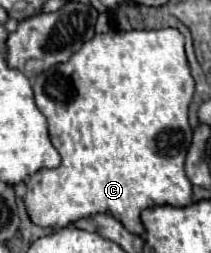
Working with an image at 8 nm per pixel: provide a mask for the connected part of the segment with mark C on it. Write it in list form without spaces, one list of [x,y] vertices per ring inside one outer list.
[[[160,28],[160,30],[130,30],[130,32],[108,32],[108,34],[96,34],[90,42],[86,42],[76,54],[72,54],[72,58],[64,64],[52,66],[50,70],[44,70],[42,74],[36,76],[34,80],[34,98],[36,98],[36,106],[38,110],[46,116],[48,120],[48,132],[50,132],[50,140],[56,146],[58,154],[62,156],[62,164],[54,170],[38,170],[36,174],[32,174],[28,178],[28,192],[24,196],[24,204],[28,210],[30,220],[36,226],[44,226],[44,228],[54,228],[54,226],[68,226],[72,222],[76,222],[78,218],[88,218],[92,214],[98,212],[108,212],[114,218],[118,218],[124,228],[132,234],[142,236],[144,228],[140,222],[140,212],[148,206],[188,206],[192,202],[192,184],[186,178],[184,172],[184,158],[192,140],[192,128],[188,124],[188,104],[192,100],[194,94],[194,80],[190,76],[190,67],[186,54],[184,54],[184,36],[176,30],[176,28]]]

